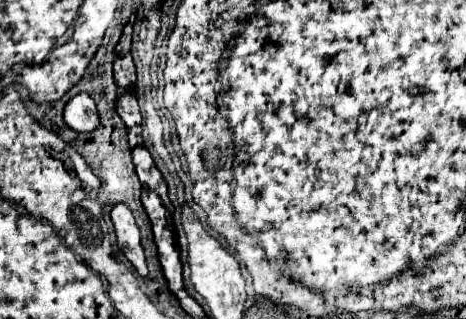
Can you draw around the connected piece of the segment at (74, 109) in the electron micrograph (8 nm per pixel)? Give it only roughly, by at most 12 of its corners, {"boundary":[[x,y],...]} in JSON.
{"boundary":[[75,95],[63,111],[65,123],[89,133],[99,125],[95,101]]}

